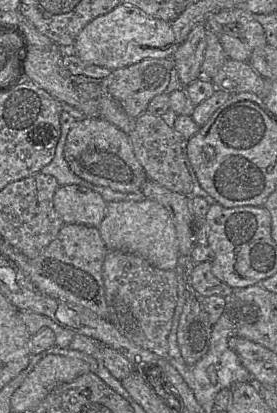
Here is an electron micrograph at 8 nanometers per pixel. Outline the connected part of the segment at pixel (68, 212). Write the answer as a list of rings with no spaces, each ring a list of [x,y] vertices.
[[[71,184],[58,187],[53,205],[64,223],[99,228],[106,215],[107,202],[99,193]]]

